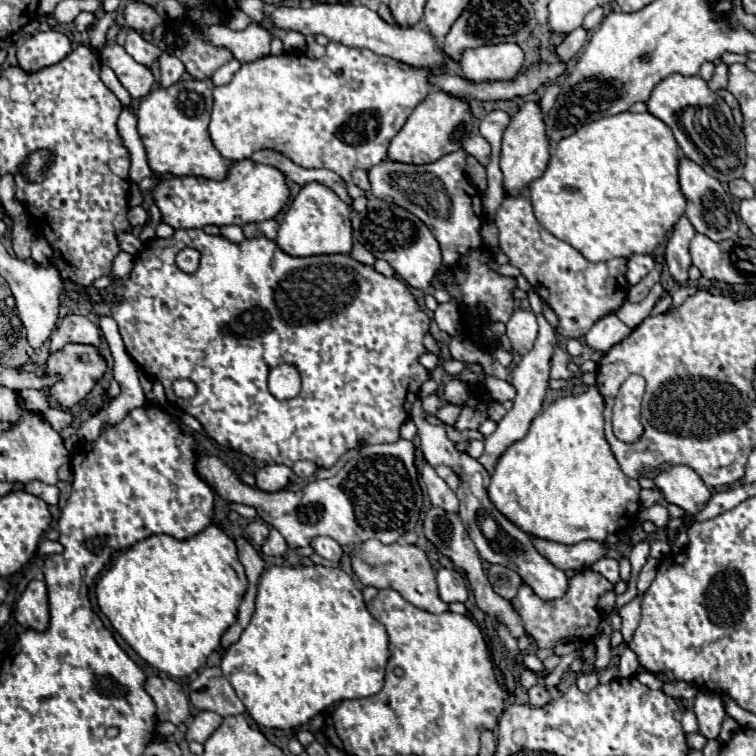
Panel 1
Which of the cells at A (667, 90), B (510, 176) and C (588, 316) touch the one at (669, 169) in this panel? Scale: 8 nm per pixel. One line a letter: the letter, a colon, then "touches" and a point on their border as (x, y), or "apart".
A: touches (669, 128)
B: touches (545, 169)
C: touches (564, 240)

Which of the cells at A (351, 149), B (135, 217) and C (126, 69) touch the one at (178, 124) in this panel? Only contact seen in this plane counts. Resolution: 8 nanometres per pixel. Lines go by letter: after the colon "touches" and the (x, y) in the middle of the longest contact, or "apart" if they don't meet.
A: touches (208, 130)
B: apart
C: touches (147, 94)

